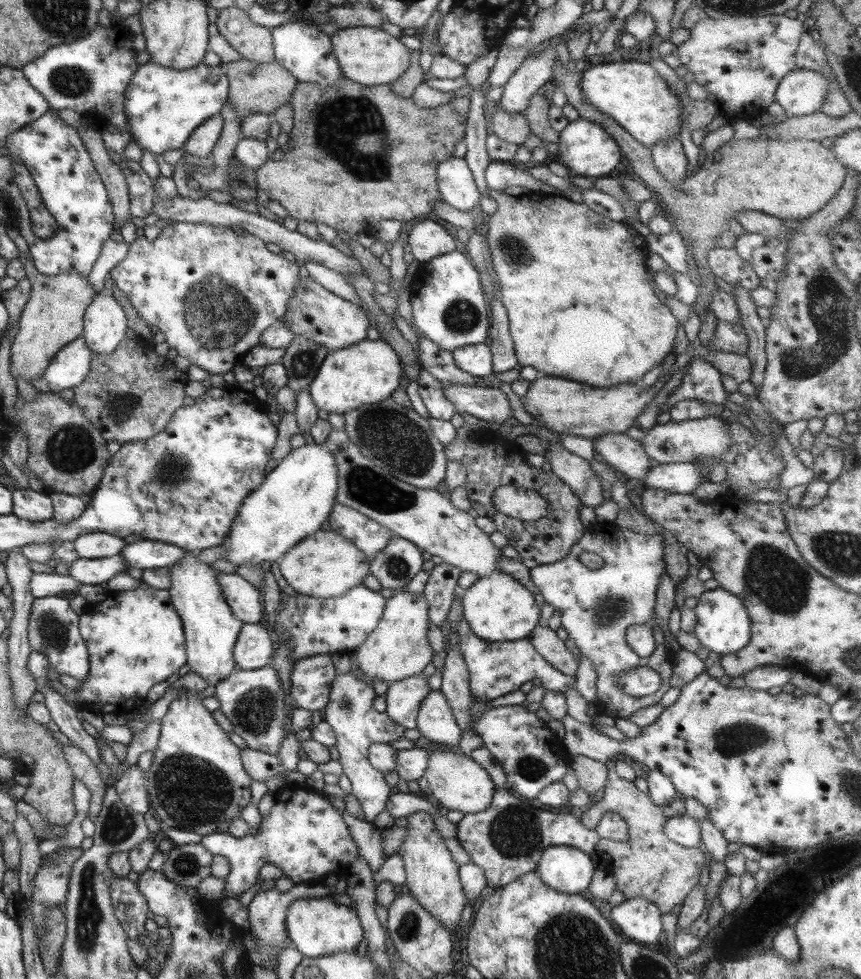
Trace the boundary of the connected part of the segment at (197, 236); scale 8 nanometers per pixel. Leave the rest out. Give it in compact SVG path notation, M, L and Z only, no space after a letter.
M173 222L162 227L155 240L147 241L144 237L136 237L128 246L125 258L119 261L108 273L115 286L125 294L127 300L133 305L133 309L137 311L137 315L143 318L147 325L155 326L164 335L164 341L168 348L174 348L179 356L183 356L190 364L197 366L197 368L203 368L209 374L223 375L225 372L231 371L234 365L241 361L241 357L257 345L257 340L259 340L263 330L271 326L277 319L281 319L285 323L285 328L289 329L293 336L303 335L303 337L311 339L315 343L321 343L329 352L351 346L353 343L365 339L365 330L369 328L369 321L367 321L363 309L359 309L359 306L353 305L353 303L325 290L310 278L301 280L297 275L298 263L289 262L280 255L269 252L266 244L251 234L241 234L239 236L231 230L231 227L223 225Z

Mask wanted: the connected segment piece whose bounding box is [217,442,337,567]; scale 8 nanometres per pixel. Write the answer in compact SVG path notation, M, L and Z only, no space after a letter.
M321 444L293 448L265 475L263 482L247 494L231 522L227 538L217 544L225 560L236 567L243 563L279 561L300 539L313 534L329 516L337 490L335 459Z

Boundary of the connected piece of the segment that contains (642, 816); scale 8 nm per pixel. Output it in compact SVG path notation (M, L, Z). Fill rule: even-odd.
M608 770L600 794L594 798L589 810L578 814L578 817L585 828L593 829L603 812L621 815L628 828L627 842L601 841L595 845L594 853L599 855L603 866L609 867L609 873L615 879L615 889L625 899L639 897L649 900L662 915L671 912L673 906L683 904L691 889L699 882L701 867L709 864L701 846L683 848L671 842L663 832L663 823L667 818L661 809L651 801L647 793L637 790L632 782L619 778L614 770Z

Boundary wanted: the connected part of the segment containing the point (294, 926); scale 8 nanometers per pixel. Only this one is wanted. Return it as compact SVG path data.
M331 896L293 900L286 910L285 924L288 940L307 958L356 950L364 937L353 908L335 903Z

